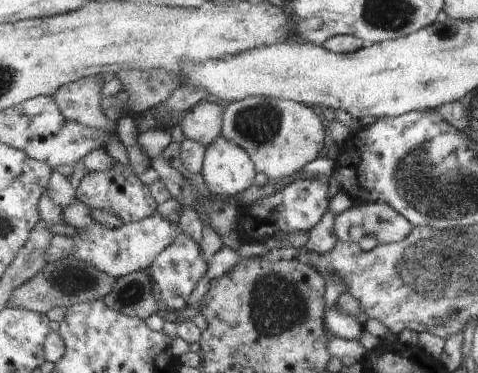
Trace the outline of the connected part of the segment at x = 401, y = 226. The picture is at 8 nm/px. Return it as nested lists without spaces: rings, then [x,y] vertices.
[[[384,202],[347,205],[336,218],[335,232],[340,241],[358,242],[365,235],[374,235],[377,245],[403,240],[411,234],[411,223]]]

